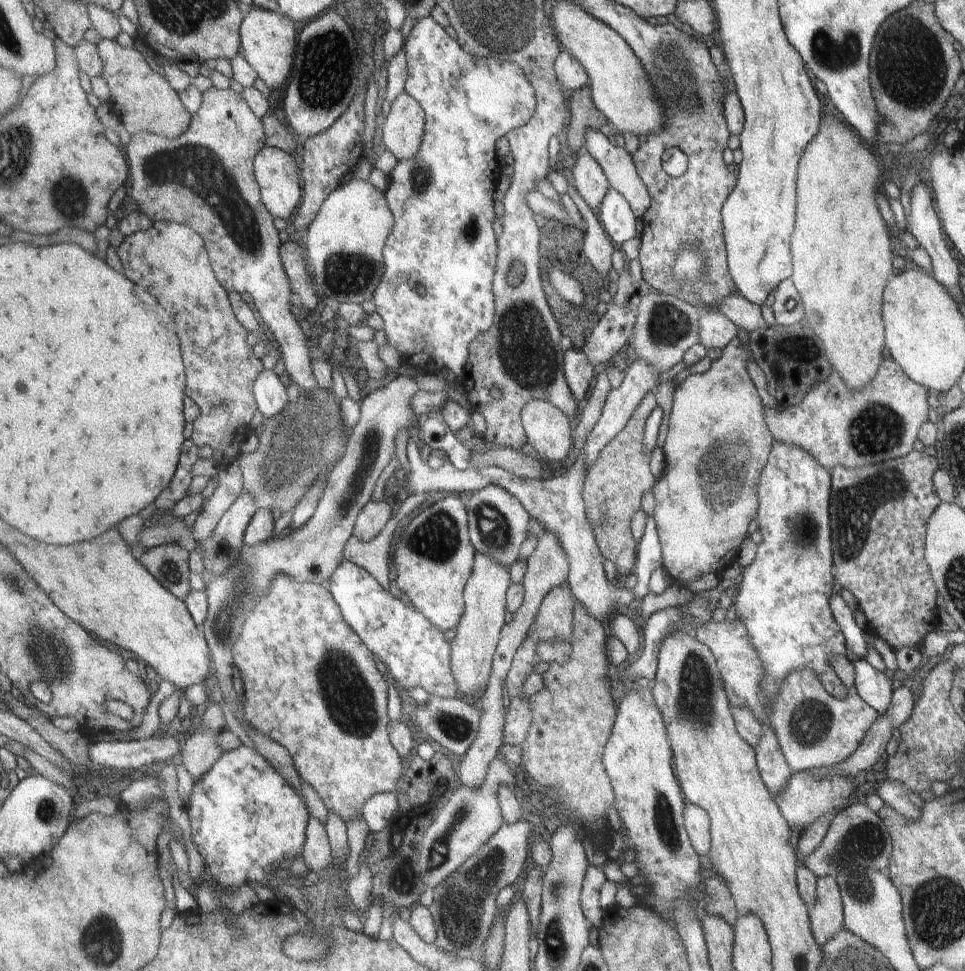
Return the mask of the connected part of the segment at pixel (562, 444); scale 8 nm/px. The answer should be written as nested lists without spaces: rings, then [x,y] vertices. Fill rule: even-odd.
[[[534,400],[524,408],[526,436],[542,458],[558,463],[572,455],[575,431],[570,419],[550,400]]]

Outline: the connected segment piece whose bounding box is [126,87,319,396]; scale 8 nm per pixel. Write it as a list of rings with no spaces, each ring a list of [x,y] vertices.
[[[212,87],[204,93],[204,106],[198,114],[194,115],[192,126],[184,136],[172,139],[150,132],[140,132],[133,136],[132,143],[126,148],[133,180],[130,199],[136,200],[136,204],[142,208],[143,213],[148,214],[154,222],[168,220],[168,222],[177,221],[181,224],[191,225],[205,240],[208,240],[207,246],[210,248],[210,252],[212,252],[212,264],[214,264],[214,268],[216,268],[216,274],[220,276],[220,281],[224,282],[224,286],[232,293],[240,292],[240,294],[242,294],[245,291],[252,295],[262,319],[264,319],[281,345],[280,350],[283,354],[284,362],[287,365],[287,371],[296,384],[298,384],[302,392],[301,396],[304,394],[309,396],[310,394],[315,394],[314,390],[319,388],[319,383],[315,376],[315,369],[313,368],[314,358],[312,358],[312,352],[310,352],[310,341],[308,340],[307,333],[304,332],[303,326],[300,326],[298,318],[296,318],[294,312],[292,312],[292,306],[297,303],[297,298],[295,296],[295,290],[292,288],[291,278],[288,276],[287,269],[284,266],[282,254],[283,244],[282,238],[280,238],[280,230],[276,228],[276,222],[274,222],[275,217],[272,215],[271,210],[268,209],[267,205],[263,202],[263,190],[260,187],[255,172],[256,158],[264,148],[267,148],[266,126],[259,114],[248,104],[243,94],[238,94],[238,92],[232,90],[232,88],[220,90],[220,88]]]

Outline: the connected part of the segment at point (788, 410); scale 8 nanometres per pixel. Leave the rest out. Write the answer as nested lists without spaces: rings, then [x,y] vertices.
[[[883,358],[874,380],[862,390],[852,390],[832,370],[826,382],[814,384],[801,404],[774,410],[762,404],[764,422],[773,439],[804,448],[830,471],[836,464],[858,468],[907,456],[918,430],[928,421],[928,392],[904,374],[892,358]]]

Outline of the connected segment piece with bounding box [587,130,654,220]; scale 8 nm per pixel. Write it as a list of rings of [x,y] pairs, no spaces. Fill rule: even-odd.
[[[588,130],[589,153],[594,154],[602,164],[612,189],[626,196],[636,215],[645,220],[654,204],[650,190],[640,177],[632,154],[612,138],[599,130]]]

